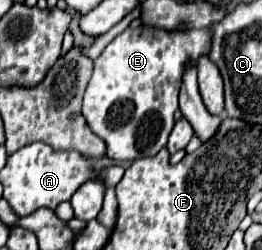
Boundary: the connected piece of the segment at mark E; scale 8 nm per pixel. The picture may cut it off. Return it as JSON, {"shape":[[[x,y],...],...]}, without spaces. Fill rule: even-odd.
{"shape":[[[141,25],[137,29],[127,27],[105,47],[85,89],[83,115],[91,131],[105,141],[107,157],[137,161],[157,155],[167,145],[175,125],[181,77],[187,63],[197,65],[201,55],[209,55],[211,35],[211,29],[165,31]]]}

